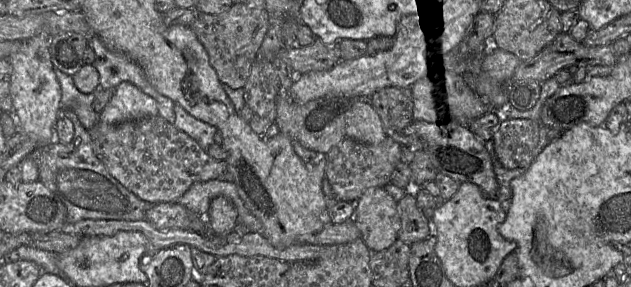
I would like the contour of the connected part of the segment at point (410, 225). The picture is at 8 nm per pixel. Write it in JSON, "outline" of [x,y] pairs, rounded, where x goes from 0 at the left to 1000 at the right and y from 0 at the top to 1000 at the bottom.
{"outline":[[[643,672],[628,704],[632,763],[631,833],[643,850],[674,836],[681,822],[680,767],[661,711],[656,676]]]}

